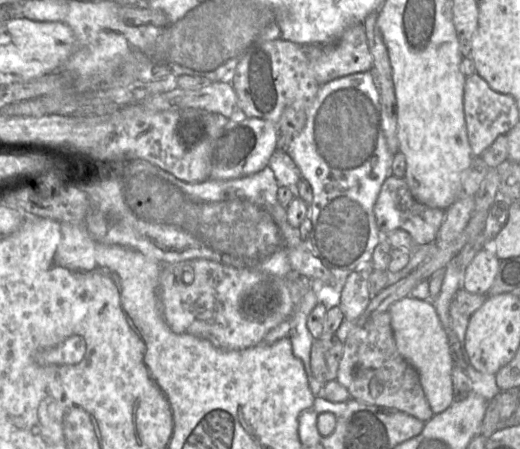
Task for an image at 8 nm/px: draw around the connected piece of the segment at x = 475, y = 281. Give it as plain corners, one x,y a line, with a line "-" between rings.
491,247
480,250
463,273
462,288
478,295
487,295
494,283
500,259

